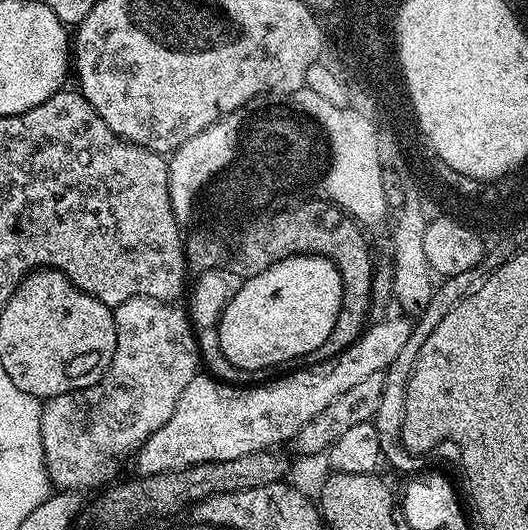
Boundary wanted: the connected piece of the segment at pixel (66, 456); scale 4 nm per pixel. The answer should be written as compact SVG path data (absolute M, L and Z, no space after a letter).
M138 298L131 299L115 307L116 348L114 349L114 357L112 358L112 364L108 367L108 371L94 385L90 385L81 391L71 391L70 393L55 395L53 399L47 400L47 402L43 404L42 410L38 415L38 422L42 425L42 449L44 450L46 469L48 470L48 476L50 477L53 488L73 493L84 493L87 487L96 487L95 489L103 488L105 484L113 478L111 475L116 471L116 462L118 462L119 459L126 458L127 455L128 458L135 456L136 450L138 450L151 435L156 433L158 429L162 429L162 425L166 425L166 421L170 421L170 413L174 413L174 405L178 403L178 397L182 397L182 389L186 389L186 385L190 385L190 381L198 373L198 348L196 346L194 328L189 316L186 314L185 308L183 306L180 306L181 308L176 306L180 305L163 303L157 299Z

